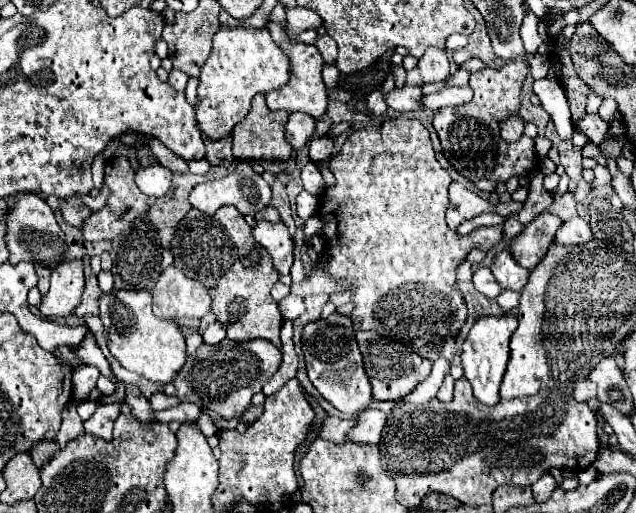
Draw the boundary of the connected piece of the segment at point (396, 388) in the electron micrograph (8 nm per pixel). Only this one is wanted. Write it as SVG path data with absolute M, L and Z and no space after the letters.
M358 331L356 333L358 349L362 351L364 369L372 385L372 397L376 401L400 401L406 395L410 395L420 381L424 381L430 375L432 363L412 351L408 351L398 341L392 341L380 333L374 331Z

